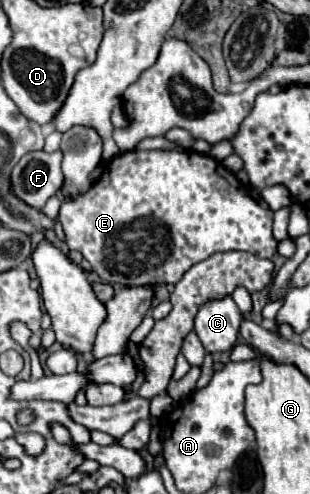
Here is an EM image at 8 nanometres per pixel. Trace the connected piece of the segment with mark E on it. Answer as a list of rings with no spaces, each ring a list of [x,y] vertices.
[[[131,150],[131,152],[123,152],[117,154],[103,170],[101,178],[91,186],[91,190],[75,200],[63,200],[63,206],[59,210],[59,222],[63,224],[65,236],[67,236],[67,246],[69,250],[79,250],[85,260],[91,264],[93,272],[97,272],[101,276],[101,280],[105,284],[119,284],[125,288],[131,286],[153,286],[153,284],[175,284],[181,280],[181,276],[197,262],[209,258],[215,252],[229,252],[229,250],[243,250],[243,252],[251,252],[259,258],[271,258],[273,254],[277,254],[277,240],[271,234],[271,226],[273,226],[273,212],[269,208],[259,206],[251,194],[247,192],[247,188],[237,182],[235,174],[231,170],[227,170],[221,162],[217,162],[215,158],[207,156],[207,154],[199,154],[199,152],[189,152],[189,150]]]

